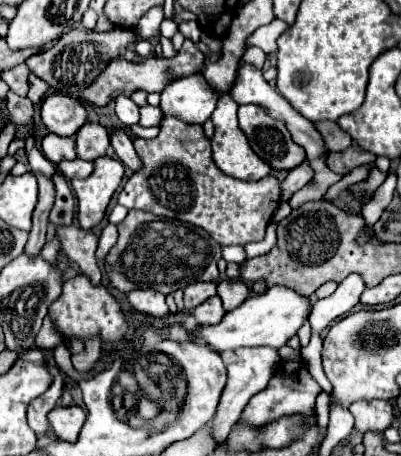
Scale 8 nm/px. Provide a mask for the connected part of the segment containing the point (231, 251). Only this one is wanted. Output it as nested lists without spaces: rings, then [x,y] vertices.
[[[230,244],[230,246],[224,246],[224,248],[222,248],[222,258],[224,258],[226,262],[242,264],[242,262],[246,260],[246,250],[244,250],[244,246],[234,246],[234,244]]]

